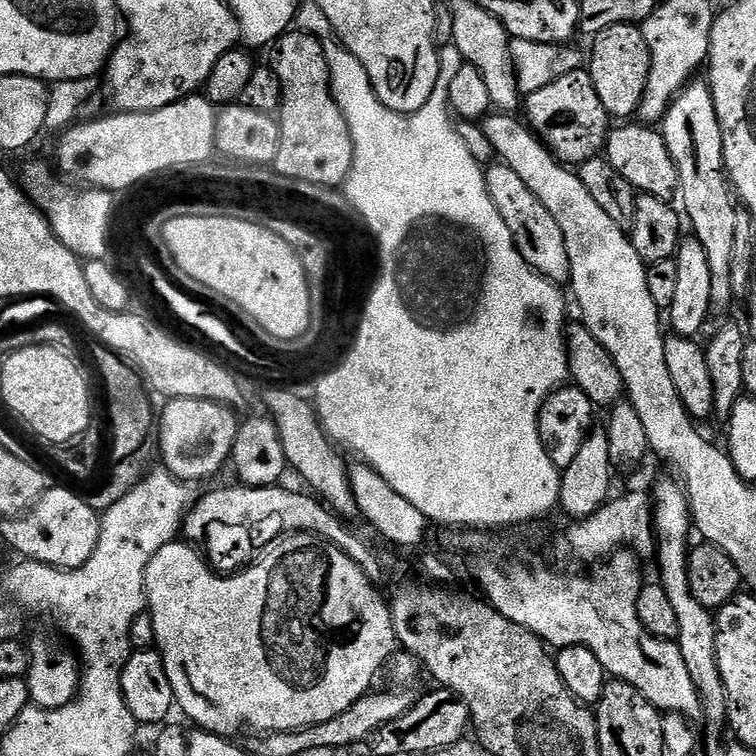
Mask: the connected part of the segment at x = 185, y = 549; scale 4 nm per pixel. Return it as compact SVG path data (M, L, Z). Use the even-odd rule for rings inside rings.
M288 534L279 542L271 545L260 559L249 564L247 568L235 574L217 574L206 563L205 557L193 545L187 542L173 542L162 546L154 558L146 566L144 575L144 595L146 608L153 618L155 647L162 662L166 666L166 678L170 678L172 693L176 696L176 704L193 720L197 729L206 732L217 732L219 736L235 737L235 732L243 724L249 724L252 730L260 734L270 732L297 732L299 728L309 728L318 722L330 722L342 710L354 706L363 696L367 696L380 667L391 661L398 645L394 626L392 625L392 609L387 599L376 593L373 581L364 571L350 559L342 549L328 540L315 534Z

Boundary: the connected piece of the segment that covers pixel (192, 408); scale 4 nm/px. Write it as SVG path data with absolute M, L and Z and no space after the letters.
M169 399L164 408L164 413L158 416L158 456L164 459L163 467L171 472L181 482L193 482L192 480L204 480L212 476L223 464L229 463L234 438L238 427L237 413L233 409L215 404L209 400L174 400Z

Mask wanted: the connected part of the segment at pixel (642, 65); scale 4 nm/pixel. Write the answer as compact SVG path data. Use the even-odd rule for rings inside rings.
M619 24L602 30L591 44L590 71L594 90L598 90L598 98L602 98L602 106L606 106L609 117L635 117L640 111L643 95L646 94L652 65L652 51L648 48L646 38L637 25Z

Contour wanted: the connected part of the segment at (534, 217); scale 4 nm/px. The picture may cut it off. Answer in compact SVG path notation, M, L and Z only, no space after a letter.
M499 162L489 163L484 173L484 181L498 214L502 214L502 222L510 226L516 248L528 264L546 279L563 285L570 277L570 258L566 250L566 238L562 238L562 230L558 222L554 222L550 210L546 210L542 202L538 202L538 197L526 186L526 182L522 182L522 178L518 178L518 174L514 174L514 170L510 170L510 166Z

